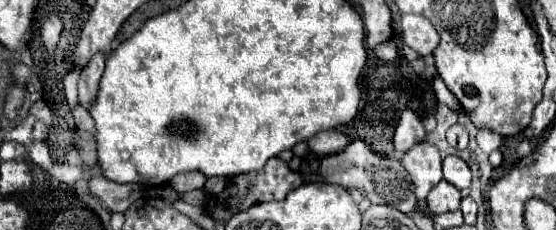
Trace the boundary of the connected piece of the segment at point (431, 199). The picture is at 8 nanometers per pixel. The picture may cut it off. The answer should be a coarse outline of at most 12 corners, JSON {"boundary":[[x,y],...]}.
{"boundary":[[440,181],[428,193],[428,207],[434,213],[456,211],[460,191]]}

